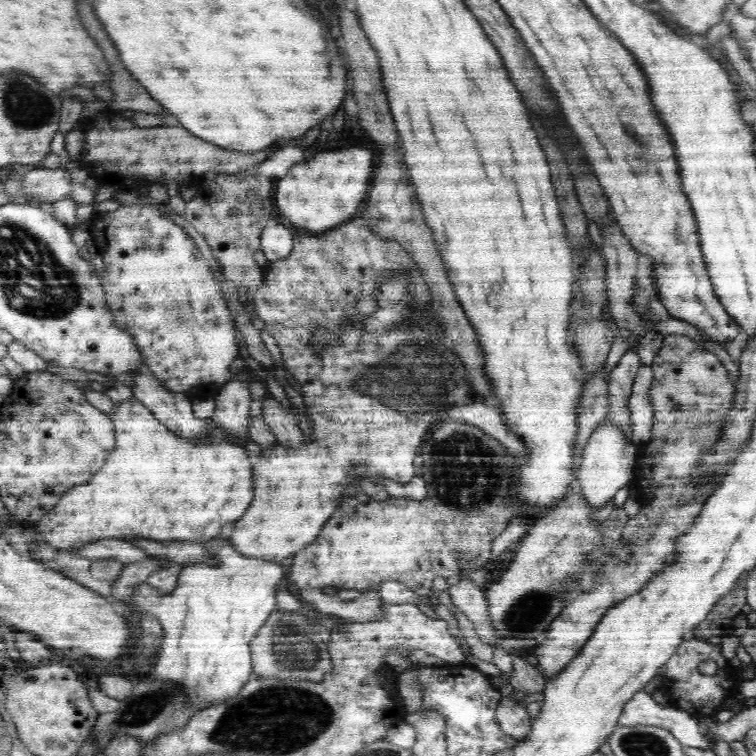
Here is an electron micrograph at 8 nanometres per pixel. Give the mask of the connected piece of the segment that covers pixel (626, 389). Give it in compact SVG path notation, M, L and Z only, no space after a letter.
M630 348L619 360L609 375L609 419L621 430L622 436L632 441L632 423L630 423L630 409L628 398L632 394L634 380L640 368L640 358L634 349Z

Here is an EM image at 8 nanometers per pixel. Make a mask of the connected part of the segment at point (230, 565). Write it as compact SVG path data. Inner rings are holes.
M226 531L214 538L220 541L220 550L214 562L190 562L182 564L178 584L169 594L154 591L142 582L130 596L130 609L156 617L163 628L161 649L154 666L155 680L171 682L185 690L185 700L195 710L212 709L234 698L254 676L252 670L251 640L262 628L267 618L277 610L276 590L284 576L280 562L260 561L242 557L228 541Z

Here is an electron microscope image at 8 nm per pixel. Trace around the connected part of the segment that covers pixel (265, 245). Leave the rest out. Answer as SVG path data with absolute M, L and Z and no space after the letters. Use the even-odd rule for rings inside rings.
M272 223L261 233L260 249L269 262L276 262L292 252L294 237L294 230Z

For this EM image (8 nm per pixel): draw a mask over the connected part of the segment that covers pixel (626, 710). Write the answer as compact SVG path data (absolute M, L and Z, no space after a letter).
M644 689L636 692L626 702L616 724L616 726L656 725L672 732L683 745L713 750L713 745L709 744L700 732L697 719L679 708L658 704L658 701Z

